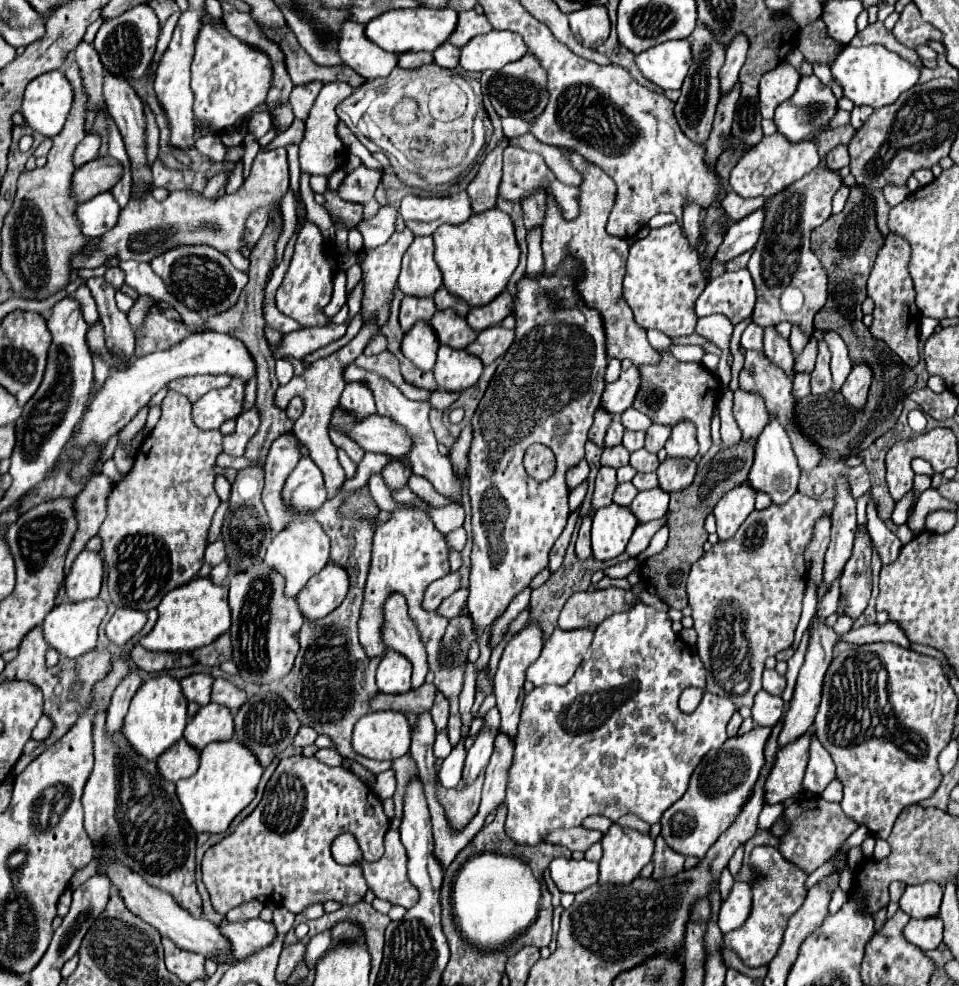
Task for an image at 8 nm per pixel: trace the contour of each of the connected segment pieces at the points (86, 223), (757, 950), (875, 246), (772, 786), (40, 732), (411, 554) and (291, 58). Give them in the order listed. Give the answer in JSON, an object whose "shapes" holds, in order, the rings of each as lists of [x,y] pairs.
{"shapes":[[[[102,192],[102,194],[94,196],[92,200],[78,204],[78,208],[76,208],[76,218],[80,222],[80,230],[88,238],[96,238],[96,236],[102,236],[104,232],[108,232],[116,224],[118,214],[120,214],[120,208],[118,208],[112,192]]],[[[756,846],[750,854],[750,870],[754,872],[754,880],[750,882],[752,910],[748,922],[732,932],[726,932],[724,946],[736,952],[746,966],[756,968],[770,964],[770,960],[776,956],[788,920],[804,902],[806,880],[810,874],[806,874],[802,868],[786,860],[774,846]]],[[[862,188],[850,190],[848,202],[840,214],[832,214],[820,228],[812,232],[812,252],[822,262],[828,274],[828,300],[814,318],[816,330],[834,330],[846,342],[852,363],[866,362],[874,372],[876,384],[870,386],[868,404],[862,412],[854,412],[842,396],[806,396],[796,406],[796,420],[804,432],[822,448],[834,450],[840,456],[856,456],[868,448],[884,432],[892,430],[900,412],[902,402],[916,382],[916,374],[906,366],[882,340],[876,340],[870,328],[862,322],[862,302],[866,298],[866,280],[872,264],[884,246],[874,220],[874,202]]],[[[806,732],[800,740],[788,744],[788,748],[778,750],[766,784],[768,804],[784,802],[802,790],[802,778],[808,766],[808,744],[812,744],[812,736],[812,732]]],[[[44,714],[44,716],[38,720],[32,738],[34,738],[34,740],[44,740],[44,738],[50,736],[50,732],[52,732],[52,718],[50,718],[48,714]]],[[[402,506],[398,510],[390,512],[388,522],[378,524],[374,532],[374,546],[372,546],[372,564],[366,580],[364,590],[364,604],[362,604],[362,616],[360,616],[360,644],[368,652],[368,656],[378,656],[386,650],[380,638],[380,626],[382,626],[382,604],[388,598],[390,592],[400,592],[408,600],[410,616],[416,622],[416,628],[420,630],[422,644],[428,650],[428,662],[430,670],[434,672],[434,686],[444,692],[444,696],[450,700],[450,720],[448,720],[448,736],[452,746],[458,744],[460,732],[462,732],[462,720],[458,712],[458,694],[462,690],[462,678],[464,668],[440,668],[438,666],[438,648],[440,638],[444,636],[444,628],[448,624],[446,618],[438,616],[436,612],[426,612],[420,602],[424,596],[424,590],[430,582],[446,576],[450,572],[448,564],[448,544],[444,540],[444,534],[432,524],[432,520],[416,506]]],[[[264,28],[264,32],[280,44],[280,48],[284,50],[286,54],[286,68],[288,68],[288,74],[292,78],[292,82],[296,86],[300,84],[308,84],[308,82],[336,82],[336,80],[342,80],[342,82],[348,82],[352,88],[358,88],[360,84],[364,84],[366,80],[356,74],[352,68],[340,64],[336,68],[324,68],[324,66],[318,66],[316,62],[312,62],[312,58],[304,52],[304,48],[300,48],[296,36],[290,32],[290,30],[280,30],[280,32],[268,32],[268,28]]]]}

